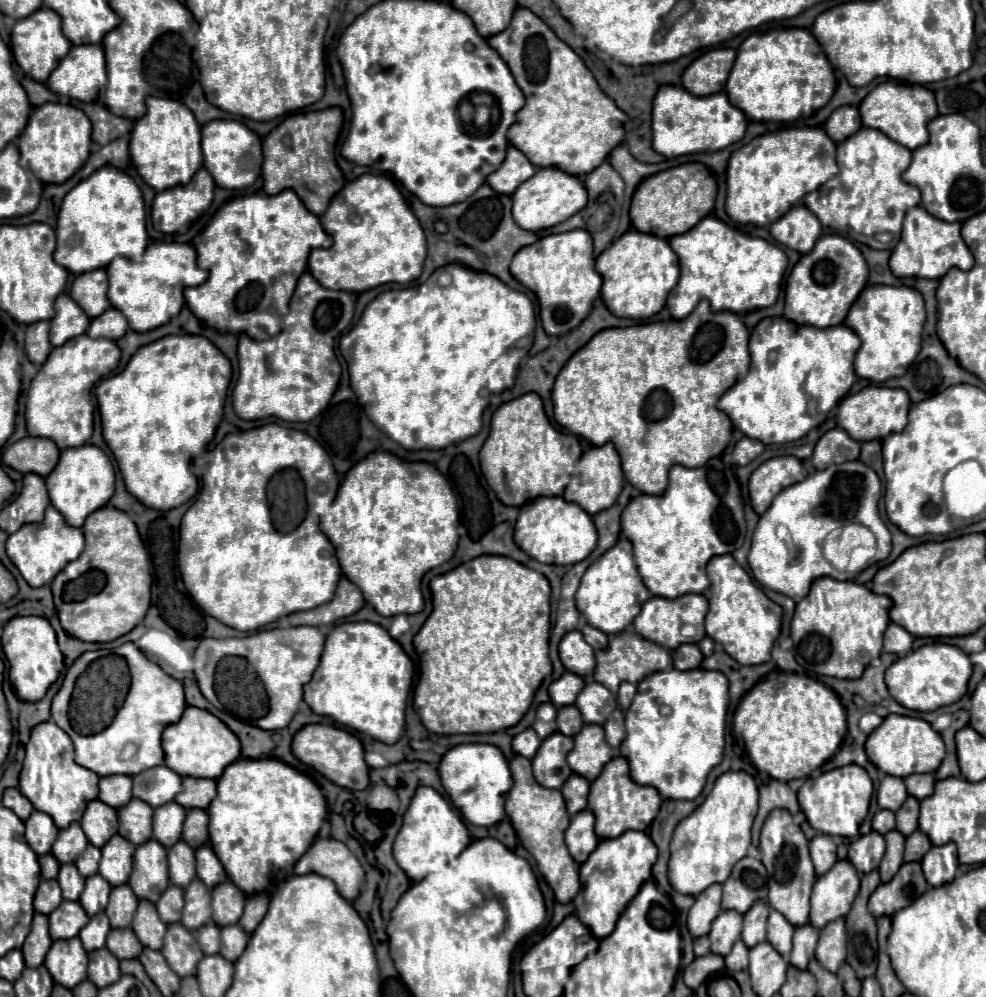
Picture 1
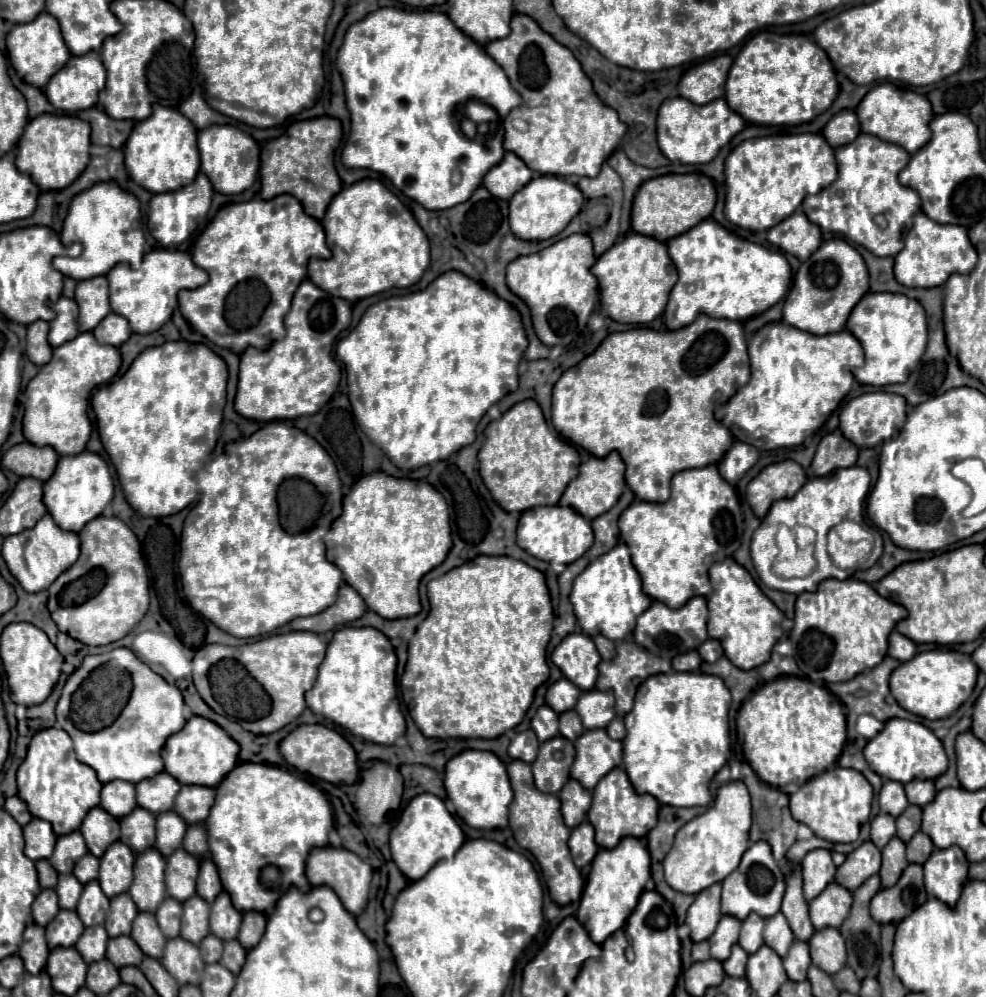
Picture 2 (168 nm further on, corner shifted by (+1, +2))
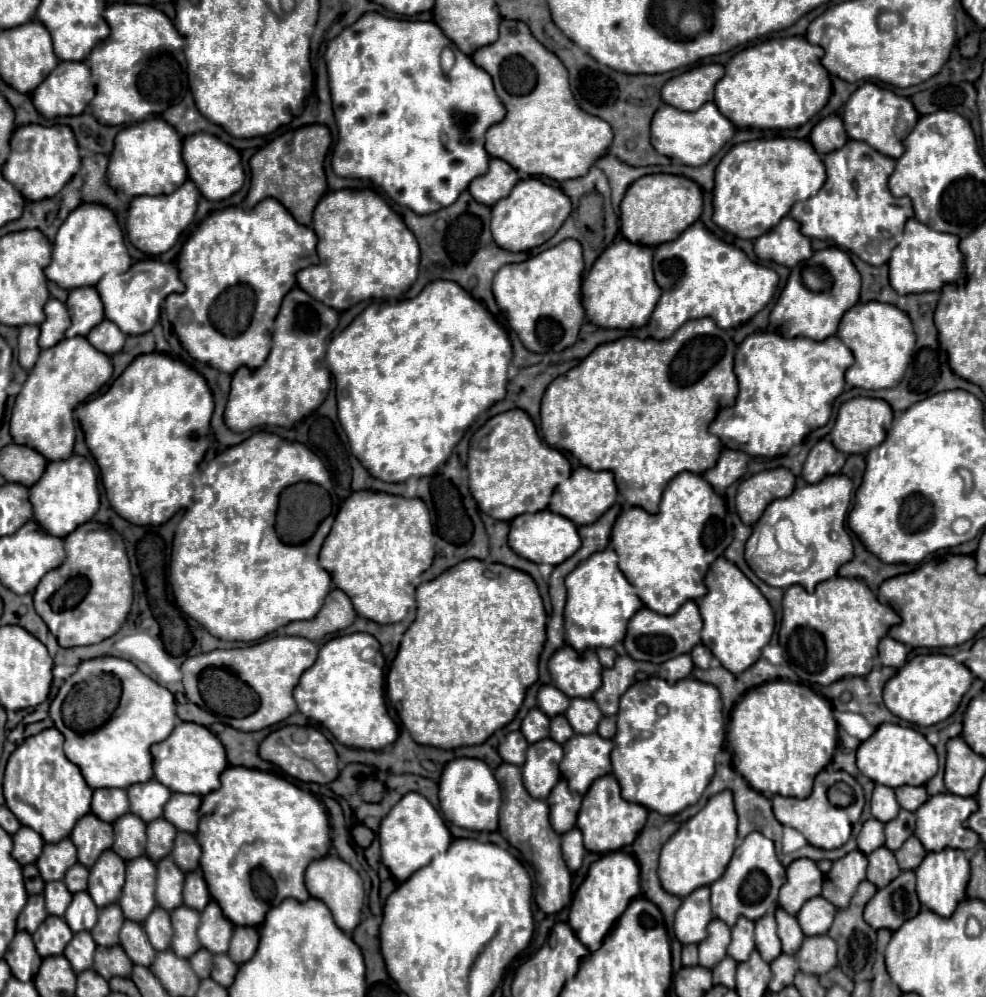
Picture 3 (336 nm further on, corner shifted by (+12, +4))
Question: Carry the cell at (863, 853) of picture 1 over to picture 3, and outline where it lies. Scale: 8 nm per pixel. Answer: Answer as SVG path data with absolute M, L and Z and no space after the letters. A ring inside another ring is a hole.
M858 850L836 860L824 878L822 896L826 896L826 900L830 900L838 910L846 908L858 884L866 880L866 866L868 866L868 860Z

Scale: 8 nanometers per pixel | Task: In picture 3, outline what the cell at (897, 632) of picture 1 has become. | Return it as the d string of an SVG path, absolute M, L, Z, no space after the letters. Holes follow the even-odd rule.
M886 636L886 638L882 638L882 642L880 642L880 646L878 646L878 654L880 654L880 662L882 662L884 666L900 668L900 666L906 662L908 648L906 648L902 642Z

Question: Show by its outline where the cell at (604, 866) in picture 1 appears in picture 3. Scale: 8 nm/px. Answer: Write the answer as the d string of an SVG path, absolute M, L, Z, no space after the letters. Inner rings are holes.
M622 850L610 852L590 866L586 880L580 884L580 888L574 894L568 924L570 924L570 928L574 928L574 934L578 936L578 940L582 940L582 944L586 944L586 948L590 952L594 952L602 946L604 936L610 932L610 928L614 926L618 916L622 916L622 912L626 910L630 900L634 900L638 896L640 896L638 862L634 860L634 856L630 856Z

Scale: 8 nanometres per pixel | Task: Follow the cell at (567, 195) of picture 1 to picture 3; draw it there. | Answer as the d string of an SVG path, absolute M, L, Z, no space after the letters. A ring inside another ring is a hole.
M538 178L520 180L512 188L510 196L502 198L492 208L492 236L494 236L494 242L500 248L506 248L510 252L528 252L532 248L538 248L558 232L558 228L568 218L570 210L572 210L570 198L560 188L548 186Z

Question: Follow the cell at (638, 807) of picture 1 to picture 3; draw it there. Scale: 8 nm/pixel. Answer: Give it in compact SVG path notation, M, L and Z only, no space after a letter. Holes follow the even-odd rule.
M608 774L598 778L586 792L582 810L578 814L578 828L582 830L584 844L590 852L598 852L598 854L618 852L618 848L626 848L636 840L638 832L642 832L646 824L646 816L648 816L648 810L644 806L622 800L616 778Z

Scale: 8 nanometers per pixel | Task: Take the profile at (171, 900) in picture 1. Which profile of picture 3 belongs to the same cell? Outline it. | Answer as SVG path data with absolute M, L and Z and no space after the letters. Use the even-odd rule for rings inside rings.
M156 908L144 922L146 934L150 944L154 946L156 952L164 952L170 948L172 940L172 924L170 924L170 914L164 908Z

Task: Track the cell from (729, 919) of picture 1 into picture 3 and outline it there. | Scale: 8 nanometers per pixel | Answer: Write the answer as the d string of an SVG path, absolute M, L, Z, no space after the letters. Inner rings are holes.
M714 918L708 924L706 940L702 940L702 944L698 944L700 964L704 968L714 968L714 964L718 964L718 960L722 960L722 956L726 956L728 944L730 944L730 928L722 920Z

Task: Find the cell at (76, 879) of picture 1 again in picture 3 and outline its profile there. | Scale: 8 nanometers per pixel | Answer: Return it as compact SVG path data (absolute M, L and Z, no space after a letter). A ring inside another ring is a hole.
M48 882L44 888L44 898L46 898L46 910L52 916L64 916L72 894L68 892L64 882Z

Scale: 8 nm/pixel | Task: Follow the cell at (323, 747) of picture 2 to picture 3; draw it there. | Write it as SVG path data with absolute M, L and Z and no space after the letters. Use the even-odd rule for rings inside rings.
M284 726L268 734L258 750L260 758L280 766L288 776L302 782L330 784L338 778L338 756L328 738L310 726Z

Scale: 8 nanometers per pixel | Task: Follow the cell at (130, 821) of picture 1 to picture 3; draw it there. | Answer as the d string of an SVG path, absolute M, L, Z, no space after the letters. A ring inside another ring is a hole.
M124 814L114 822L114 852L122 856L122 860L134 860L144 854L146 846L146 824L134 814Z

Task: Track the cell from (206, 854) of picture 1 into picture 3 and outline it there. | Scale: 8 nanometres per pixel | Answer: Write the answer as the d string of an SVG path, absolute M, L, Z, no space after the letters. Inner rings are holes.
M200 872L186 874L186 888L182 896L188 908L194 908L196 912L202 912L202 908L206 908L206 904L210 902L210 894Z

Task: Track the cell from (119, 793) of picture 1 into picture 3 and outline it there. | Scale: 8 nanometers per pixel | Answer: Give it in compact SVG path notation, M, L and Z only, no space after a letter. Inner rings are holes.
M98 788L92 798L92 812L106 822L118 820L128 812L126 792L122 788Z

